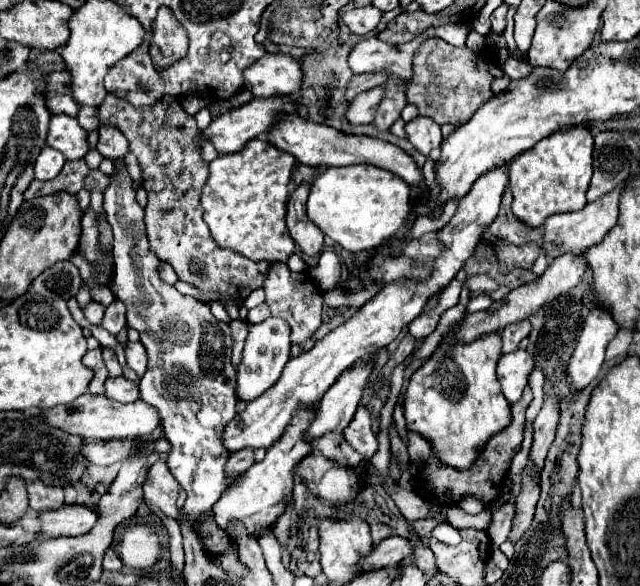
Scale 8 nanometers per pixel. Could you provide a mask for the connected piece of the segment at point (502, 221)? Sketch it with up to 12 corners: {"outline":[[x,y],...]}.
{"outline":[[506,190],[488,234],[510,244],[542,246],[544,228],[522,224]]}

